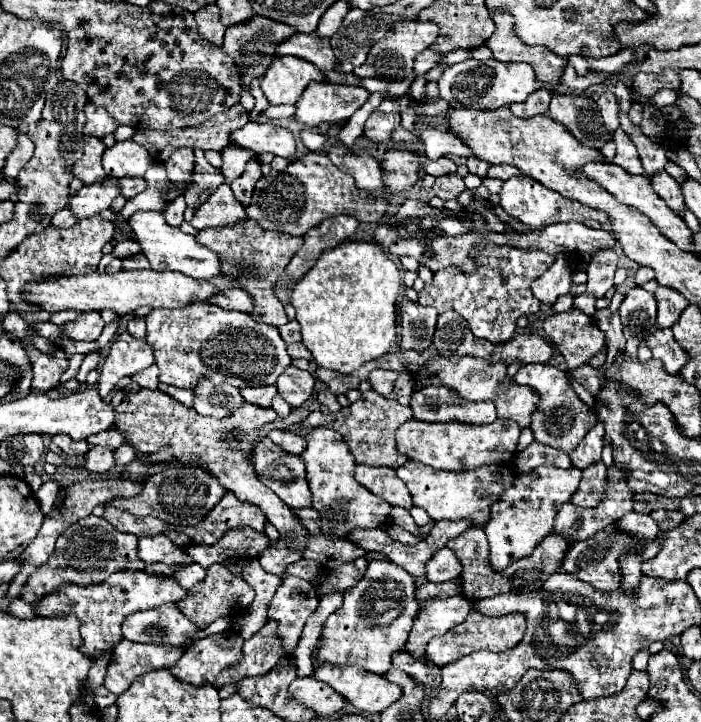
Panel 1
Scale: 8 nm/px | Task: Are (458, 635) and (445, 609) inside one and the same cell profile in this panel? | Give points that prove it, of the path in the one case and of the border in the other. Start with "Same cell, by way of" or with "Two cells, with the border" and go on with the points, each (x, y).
Two cells, with the border (424, 659), (429, 642), (437, 636), (446, 634), (453, 626), (464, 622), (474, 607)

